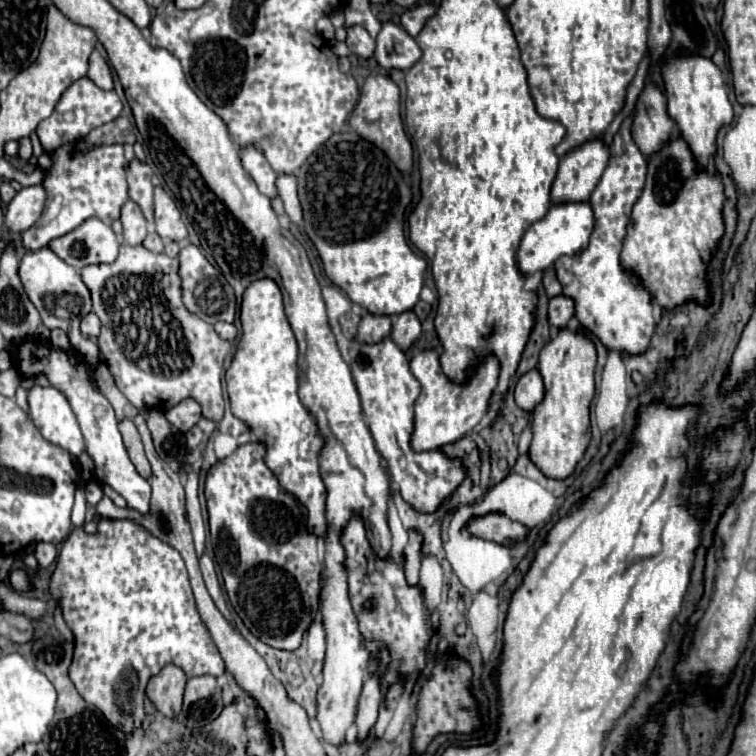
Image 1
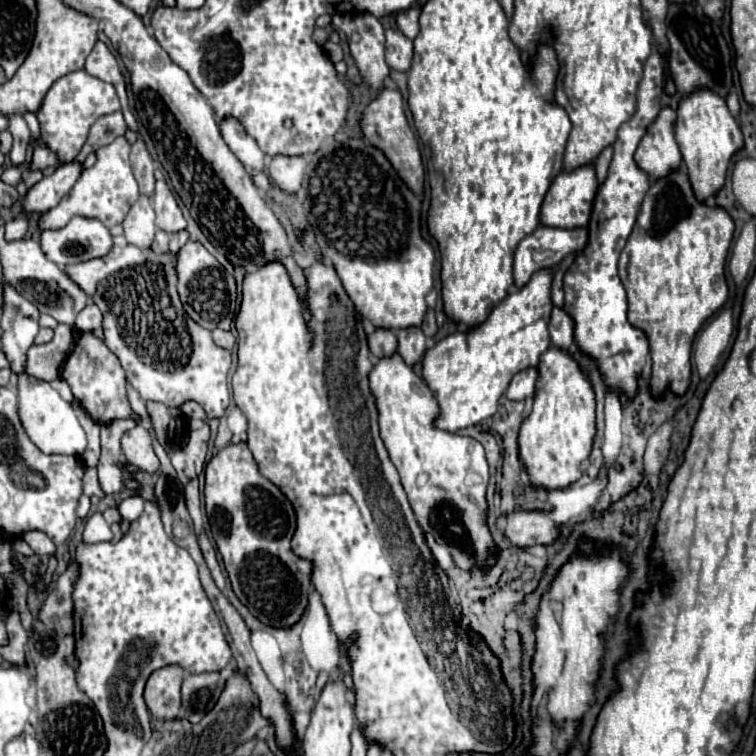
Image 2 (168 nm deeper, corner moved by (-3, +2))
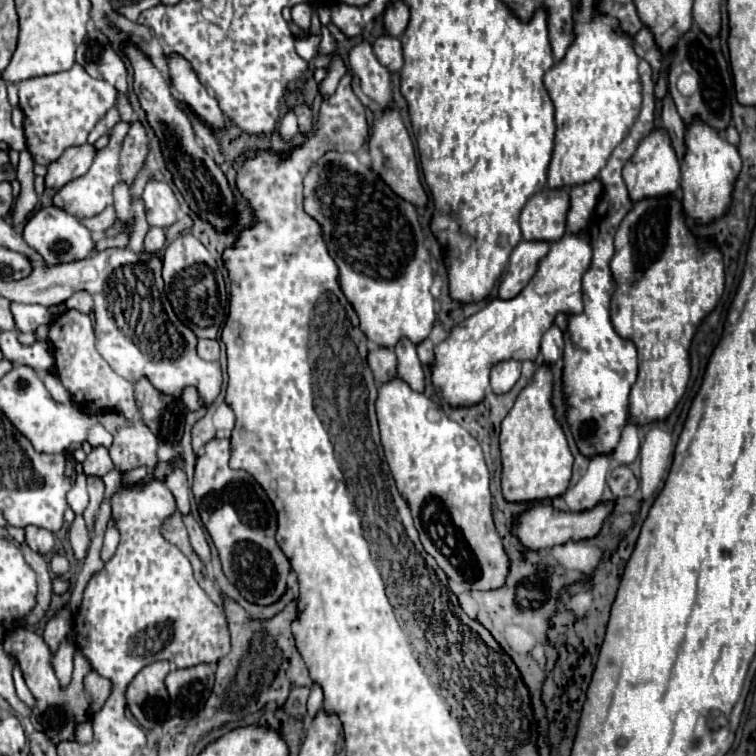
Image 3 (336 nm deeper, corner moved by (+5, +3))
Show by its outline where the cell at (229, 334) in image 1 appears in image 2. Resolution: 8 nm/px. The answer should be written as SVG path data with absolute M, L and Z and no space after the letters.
M214 329L214 331L212 331L212 339L214 339L214 343L216 343L218 347L228 349L228 351L232 351L232 347L234 347L234 343L236 343L234 335L232 335L230 331L222 331L222 329Z

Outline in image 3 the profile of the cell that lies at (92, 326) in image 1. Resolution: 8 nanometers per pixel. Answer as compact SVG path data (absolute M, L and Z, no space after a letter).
M74 292L72 298L68 298L66 308L70 310L78 310L82 314L90 314L92 312L92 296L88 292Z

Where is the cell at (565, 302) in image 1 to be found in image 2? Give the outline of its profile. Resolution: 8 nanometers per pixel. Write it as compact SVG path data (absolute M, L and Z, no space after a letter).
M554 307L552 317L550 317L550 337L552 337L552 347L568 351L568 347L574 341L574 323L566 315L566 311Z

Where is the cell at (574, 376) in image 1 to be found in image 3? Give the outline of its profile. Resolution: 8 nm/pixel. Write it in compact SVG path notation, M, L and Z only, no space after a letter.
M540 364L530 384L518 394L512 410L502 422L500 432L502 452L502 494L510 502L532 502L554 498L566 492L574 456L566 434L554 416L552 406L552 372Z

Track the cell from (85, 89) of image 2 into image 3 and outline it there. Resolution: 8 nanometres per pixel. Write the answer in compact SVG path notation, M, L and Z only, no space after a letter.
M74 64L66 72L30 78L18 84L20 106L24 110L24 132L28 152L36 164L48 166L70 146L86 144L86 138L94 124L116 104L116 88L106 80L98 80L86 74L80 64Z

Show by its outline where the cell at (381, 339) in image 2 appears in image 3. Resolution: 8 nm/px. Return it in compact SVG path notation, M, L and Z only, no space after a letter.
M376 348L368 352L368 366L372 368L372 374L376 382L386 382L396 376L396 356L394 348Z

